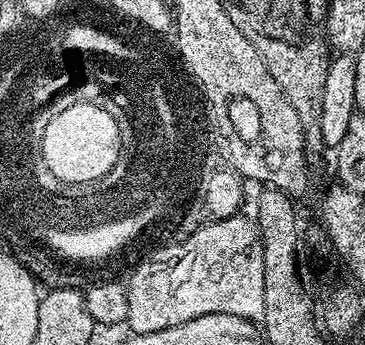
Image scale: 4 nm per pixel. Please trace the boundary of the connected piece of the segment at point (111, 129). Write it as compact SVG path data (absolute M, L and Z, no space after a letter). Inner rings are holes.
M99 103L67 107L50 120L38 141L46 166L50 166L50 171L62 178L62 182L94 182L110 171L119 158L120 134L116 117Z

